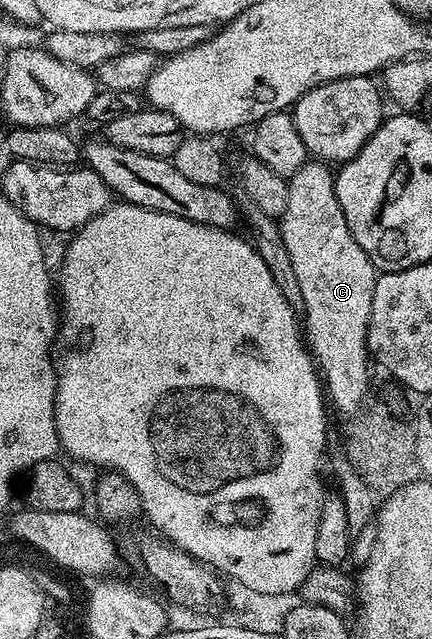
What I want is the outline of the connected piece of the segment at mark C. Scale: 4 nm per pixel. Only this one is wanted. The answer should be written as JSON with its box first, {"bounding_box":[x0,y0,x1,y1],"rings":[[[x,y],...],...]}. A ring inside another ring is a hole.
{"bounding_box":[279,160,379,415],"rings":[[[306,160],[299,172],[295,172],[287,181],[287,206],[279,215],[279,225],[283,244],[287,246],[287,253],[291,258],[292,267],[295,268],[296,279],[299,280],[306,305],[303,338],[319,367],[328,397],[329,394],[333,397],[333,402],[342,410],[342,415],[350,415],[363,405],[366,401],[365,393],[369,390],[369,317],[379,271],[371,264],[367,252],[363,252],[363,248],[355,244],[355,236],[351,236],[347,228],[347,220],[343,216],[343,208],[339,208],[335,192],[335,174],[326,163],[320,160]]]}

